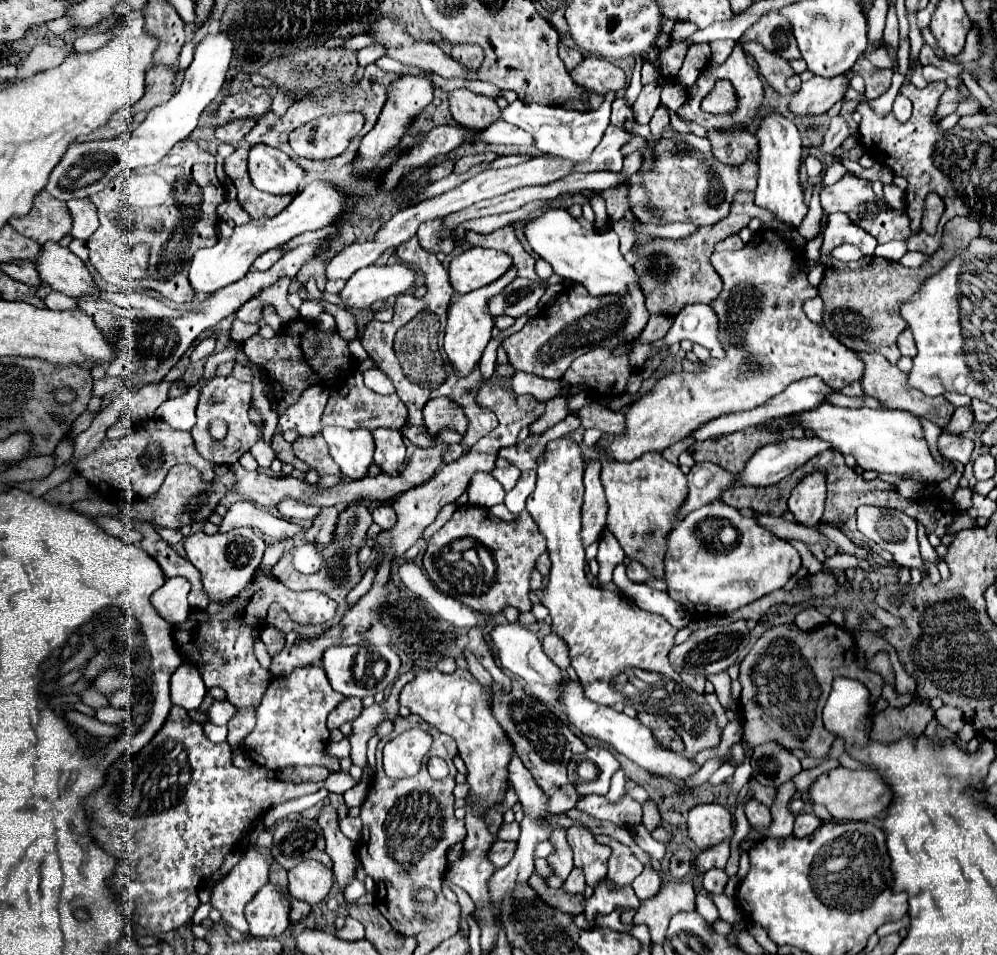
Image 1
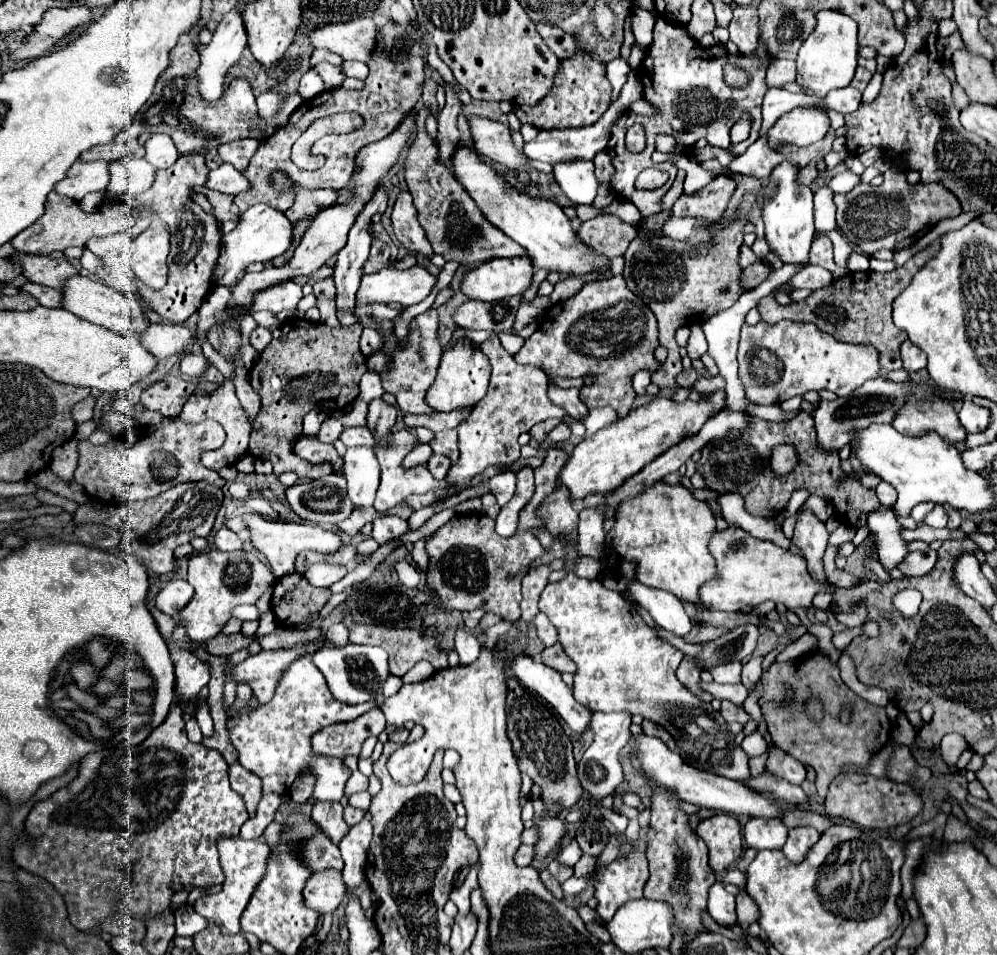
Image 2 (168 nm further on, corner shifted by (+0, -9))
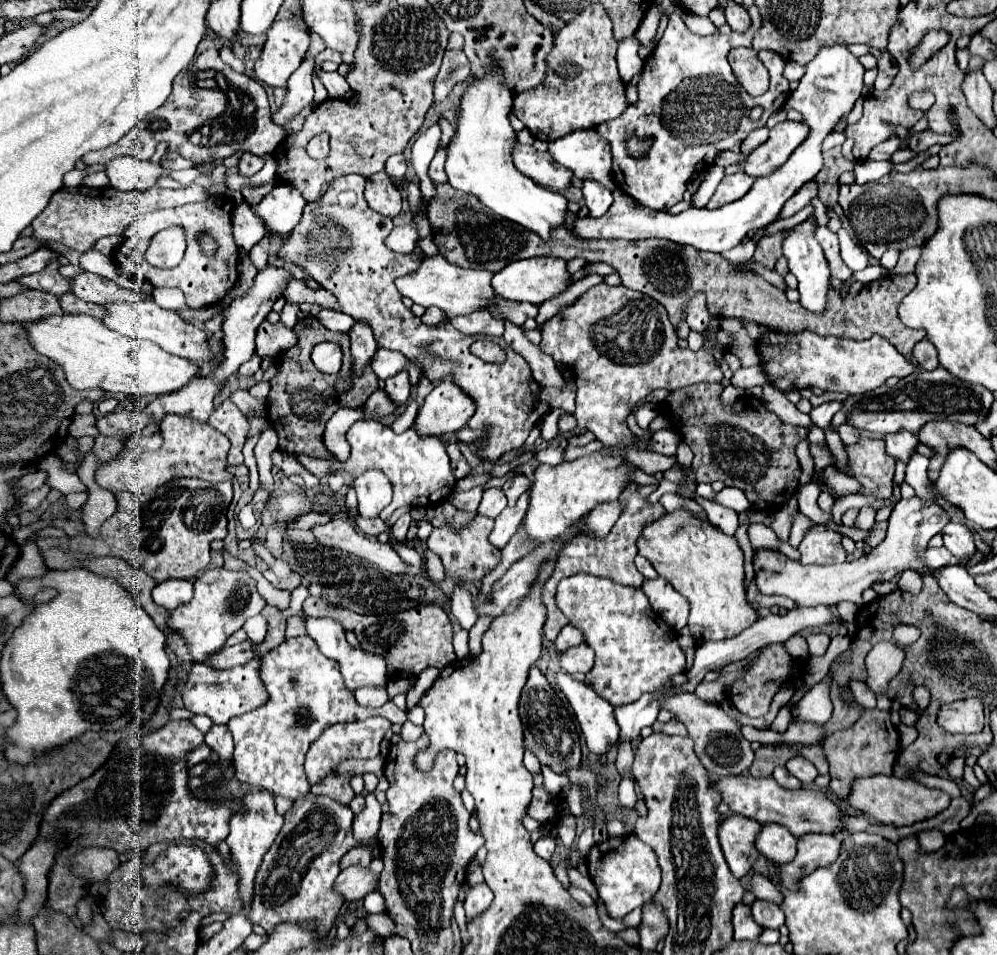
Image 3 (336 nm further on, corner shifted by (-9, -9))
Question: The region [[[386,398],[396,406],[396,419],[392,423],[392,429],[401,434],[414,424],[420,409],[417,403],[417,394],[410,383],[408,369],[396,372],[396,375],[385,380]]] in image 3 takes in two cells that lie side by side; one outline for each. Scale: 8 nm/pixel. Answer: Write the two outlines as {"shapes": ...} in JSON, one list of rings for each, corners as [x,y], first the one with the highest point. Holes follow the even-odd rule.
{"shapes":[[[[408,369],[396,372],[396,375],[385,380],[386,398],[396,406],[397,412],[404,410],[410,400],[410,392],[414,390],[410,383]]],[[[410,392],[410,400],[408,404],[406,404],[406,408],[396,413],[397,417],[392,423],[392,429],[398,432],[398,434],[405,432],[411,424],[414,424],[420,409],[417,399],[416,392]]]]}

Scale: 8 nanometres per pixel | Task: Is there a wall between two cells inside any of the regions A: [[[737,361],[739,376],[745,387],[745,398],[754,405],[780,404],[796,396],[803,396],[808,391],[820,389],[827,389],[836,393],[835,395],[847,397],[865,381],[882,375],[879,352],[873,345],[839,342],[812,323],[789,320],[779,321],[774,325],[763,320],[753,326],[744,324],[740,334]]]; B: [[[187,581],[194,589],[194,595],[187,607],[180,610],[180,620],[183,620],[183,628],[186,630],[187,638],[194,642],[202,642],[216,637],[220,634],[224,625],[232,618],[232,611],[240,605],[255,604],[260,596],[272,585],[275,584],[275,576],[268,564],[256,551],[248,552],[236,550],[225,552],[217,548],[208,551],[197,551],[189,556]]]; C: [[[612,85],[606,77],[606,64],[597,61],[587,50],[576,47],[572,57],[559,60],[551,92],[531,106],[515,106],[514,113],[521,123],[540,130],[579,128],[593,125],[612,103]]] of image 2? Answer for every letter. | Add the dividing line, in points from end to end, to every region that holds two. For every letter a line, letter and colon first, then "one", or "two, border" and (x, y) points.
A: one
B: one
C: one

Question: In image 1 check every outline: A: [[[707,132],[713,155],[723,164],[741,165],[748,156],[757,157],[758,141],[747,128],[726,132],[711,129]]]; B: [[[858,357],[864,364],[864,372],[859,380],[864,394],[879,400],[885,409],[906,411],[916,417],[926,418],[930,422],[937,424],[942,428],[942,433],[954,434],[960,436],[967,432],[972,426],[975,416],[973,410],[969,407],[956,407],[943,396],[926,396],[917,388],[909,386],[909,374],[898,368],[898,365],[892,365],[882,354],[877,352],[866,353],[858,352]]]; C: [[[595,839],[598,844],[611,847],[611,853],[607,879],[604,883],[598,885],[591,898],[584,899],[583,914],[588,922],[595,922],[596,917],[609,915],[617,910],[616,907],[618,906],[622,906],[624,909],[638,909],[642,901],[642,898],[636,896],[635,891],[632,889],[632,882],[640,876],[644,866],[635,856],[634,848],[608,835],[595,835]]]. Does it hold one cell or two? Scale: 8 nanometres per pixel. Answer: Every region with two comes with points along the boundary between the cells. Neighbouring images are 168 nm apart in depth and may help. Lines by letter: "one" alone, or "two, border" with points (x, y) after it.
A: one
B: two, border (955, 408), (946, 424), (941, 427)
C: two, border (607, 878), (616, 885), (631, 885)

